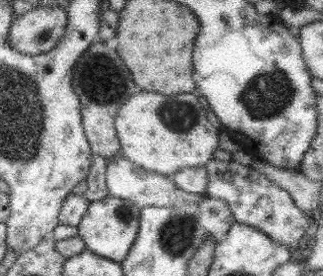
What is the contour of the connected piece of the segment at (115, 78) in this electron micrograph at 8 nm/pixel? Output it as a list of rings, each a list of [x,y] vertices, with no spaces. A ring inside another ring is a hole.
[[[104,42],[91,44],[82,54],[73,70],[73,90],[79,97],[82,125],[92,154],[108,160],[119,155],[121,144],[115,129],[115,117],[123,102],[129,96],[141,92],[141,88],[131,80],[131,72],[121,62],[119,54],[107,48]]]

